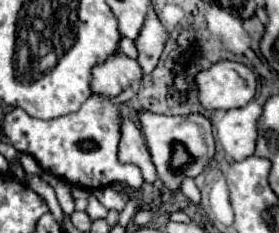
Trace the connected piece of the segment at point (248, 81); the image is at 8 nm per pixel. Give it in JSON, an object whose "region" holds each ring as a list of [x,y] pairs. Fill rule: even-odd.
{"region":[[[219,62],[209,70],[197,74],[199,82],[199,100],[209,110],[231,110],[241,108],[253,100],[257,78],[249,68],[233,62],[229,68],[219,70]],[[223,70],[229,70],[223,74]],[[223,74],[223,78],[219,78]]]}

